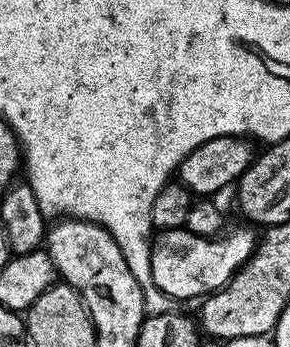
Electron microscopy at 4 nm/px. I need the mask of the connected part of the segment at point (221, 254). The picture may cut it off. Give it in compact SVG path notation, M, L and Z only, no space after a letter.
M187 228L164 230L164 232L153 241L153 254L151 255L151 275L155 279L159 291L166 293L174 302L189 301L192 297L204 299L208 297L209 294L217 292L217 290L226 285L229 280L245 266L245 260L255 252L258 242L255 233L253 237L252 231L254 232L254 230L252 228L249 228L250 230L231 229L232 228L218 239L200 237Z

